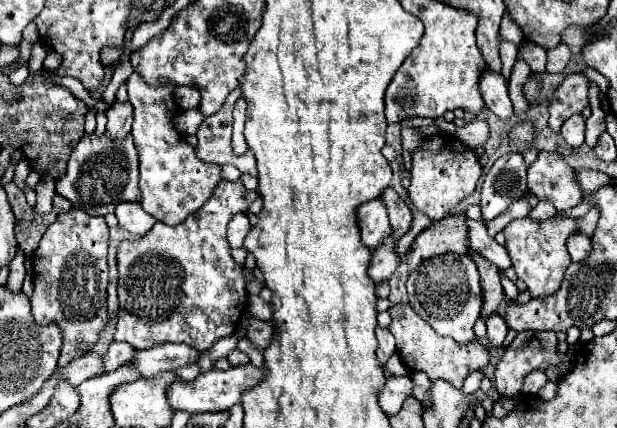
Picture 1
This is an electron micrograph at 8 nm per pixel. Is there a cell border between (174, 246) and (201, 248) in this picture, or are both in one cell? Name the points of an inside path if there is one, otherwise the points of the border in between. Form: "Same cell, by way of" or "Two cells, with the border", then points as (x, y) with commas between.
Same cell, by way of (188, 257)

